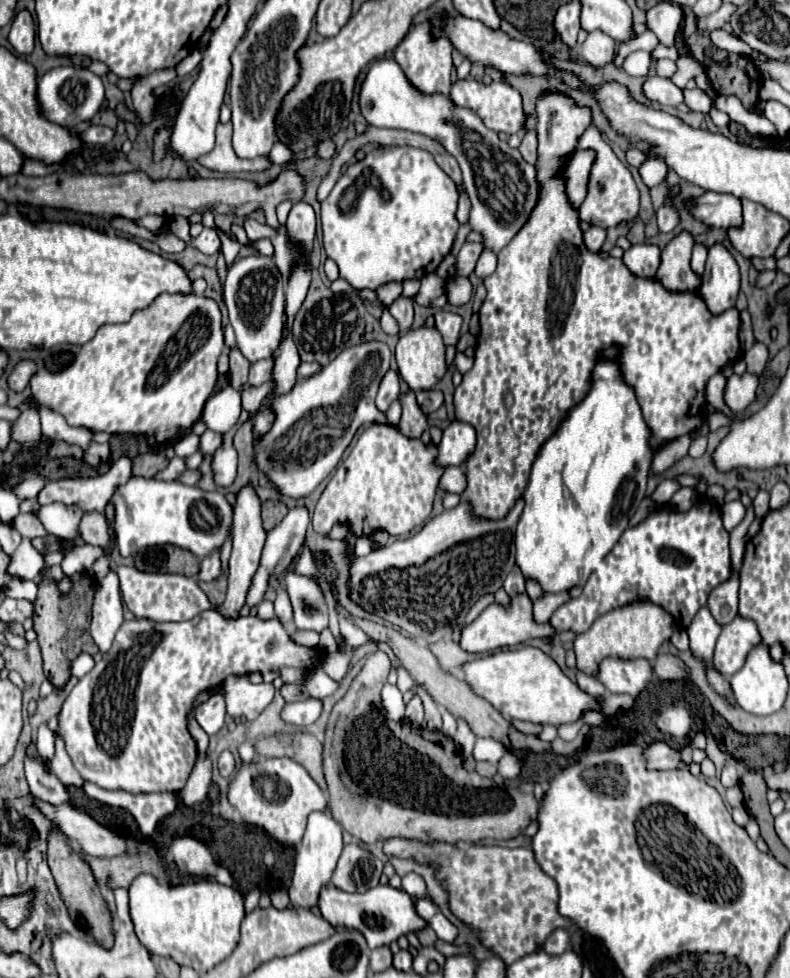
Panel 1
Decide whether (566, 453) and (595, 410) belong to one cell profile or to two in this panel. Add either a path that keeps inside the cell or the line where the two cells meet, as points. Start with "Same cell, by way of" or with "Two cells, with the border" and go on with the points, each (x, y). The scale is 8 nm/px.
Same cell, by way of (589, 450)

